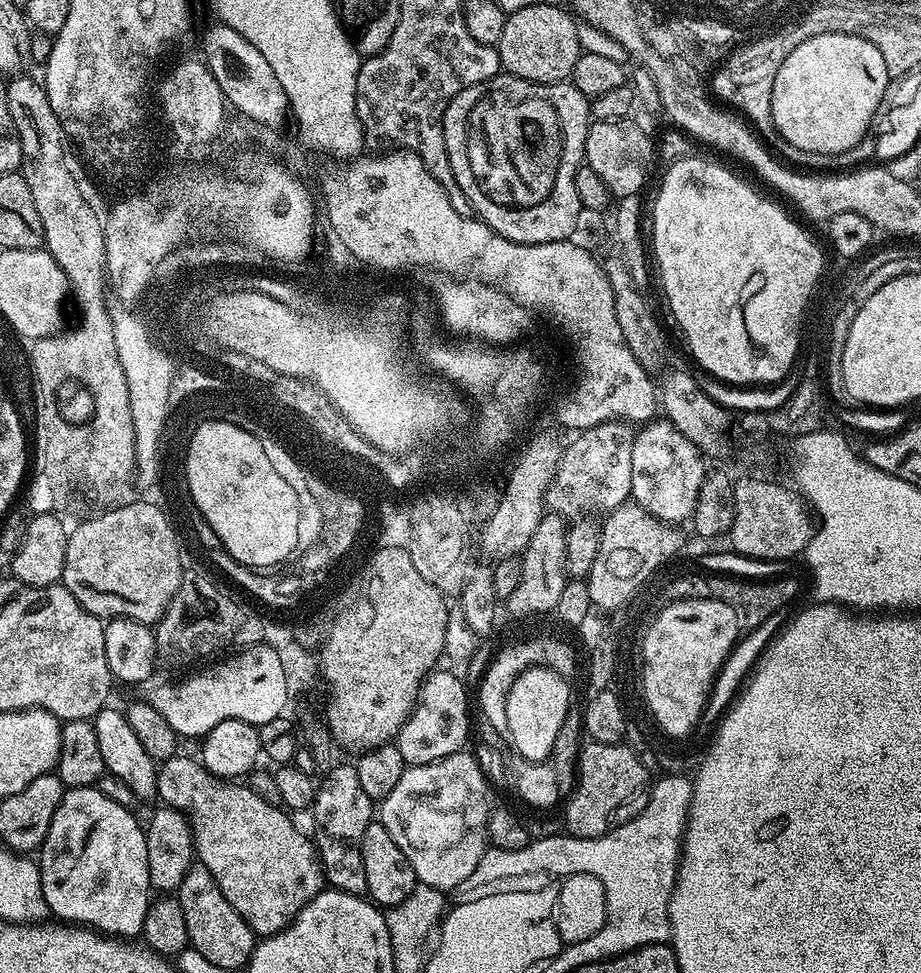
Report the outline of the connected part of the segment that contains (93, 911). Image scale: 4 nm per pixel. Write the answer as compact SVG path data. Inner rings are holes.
M96 786L65 791L58 810L54 810L44 843L38 849L42 894L48 903L49 913L57 921L83 926L108 938L136 938L143 933L150 903L147 844L145 829L132 812L129 807L108 798Z

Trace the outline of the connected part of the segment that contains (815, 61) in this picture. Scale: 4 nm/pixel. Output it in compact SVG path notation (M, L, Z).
M821 30L790 50L774 78L774 126L798 150L837 156L862 142L881 111L889 81L878 46L860 36Z

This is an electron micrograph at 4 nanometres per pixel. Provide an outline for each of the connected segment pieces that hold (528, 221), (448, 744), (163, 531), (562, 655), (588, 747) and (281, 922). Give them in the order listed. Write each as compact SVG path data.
M561 82L549 84L546 96L560 108L562 114L562 124L568 136L568 146L562 154L560 168L558 168L558 178L556 178L556 190L546 190L542 200L532 208L532 210L502 210L490 204L478 190L476 184L468 172L468 160L464 154L464 138L462 138L462 118L464 116L464 104L474 104L474 100L480 94L480 84L470 86L462 90L448 103L448 109L444 115L444 137L446 138L446 154L450 158L450 170L454 170L454 178L458 186L462 186L462 194L470 202L473 213L483 220L502 238L513 240L516 244L545 244L546 242L558 242L567 240L576 228L576 219L582 215L582 207L579 202L578 192L575 189L575 172L581 164L585 163L584 147L586 146L586 134L590 123L590 100L583 96L571 82Z
M433 670L425 676L420 684L420 692L416 695L416 705L412 707L412 713L401 726L400 733L395 738L395 746L398 754L402 754L405 765L429 764L438 762L455 752L463 752L468 745L468 692L465 681L452 672L440 672Z
M125 502L119 506L109 507L101 516L92 516L84 520L68 533L66 546L66 562L64 563L64 579L66 590L74 594L74 598L90 614L101 618L123 618L137 620L149 626L155 625L166 610L170 598L178 590L180 581L184 579L183 570L177 567L176 542L169 532L167 524L160 512L149 502L132 504Z
M548 636L510 644L493 655L477 685L478 708L487 728L484 732L484 740L487 746L498 754L504 754L510 750L505 737L501 733L500 735L497 733L497 730L506 729L506 698L509 697L510 688L525 670L535 667L549 668L552 672L558 673L568 680L576 672L576 654L568 643Z
M588 742L579 752L578 771L575 773L574 787L568 800L568 809L564 812L564 820L568 823L567 831L582 838L598 838L612 832L626 821L632 820L646 806L650 791L650 769L640 760L635 749L628 744L598 744Z
M177 754L170 757L169 760L163 761L159 765L156 774L156 796L159 797L167 807L179 809L186 814L192 828L192 837L195 840L195 859L199 863L206 866L206 870L210 870L210 874L214 874L214 882L218 882L218 890L222 890L222 894L226 894L226 902L230 902L230 906L234 906L234 910L238 910L238 914L245 922L252 927L257 937L273 936L276 932L280 932L287 924L289 924L297 914L305 908L314 897L319 894L325 887L324 869L320 866L320 857L314 847L313 841L308 840L302 833L296 829L296 824L291 820L293 817L289 815L283 807L275 808L262 802L262 798L258 798L258 794L254 794L254 790L250 786L244 788L240 782L229 782L227 779L214 776L211 772L204 769L203 763L199 759L191 760L188 756Z

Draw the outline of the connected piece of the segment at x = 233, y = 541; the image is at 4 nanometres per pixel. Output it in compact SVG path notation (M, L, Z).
M208 420L193 430L185 458L188 490L205 521L221 539L224 551L239 563L273 562L281 560L284 552L296 540L296 506L294 490L270 466L263 442L253 433L222 420Z

